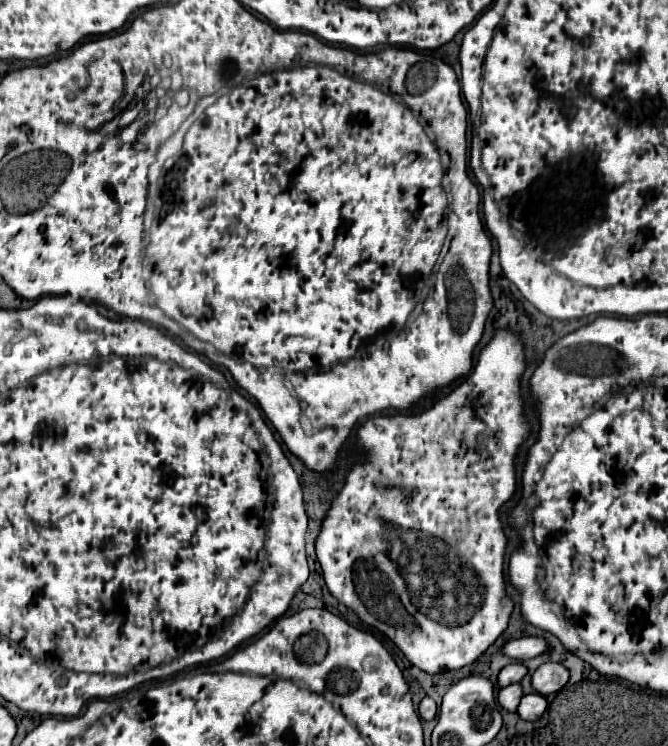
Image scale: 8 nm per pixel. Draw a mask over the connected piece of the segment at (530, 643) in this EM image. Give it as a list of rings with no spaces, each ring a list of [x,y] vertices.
[[[525,636],[525,638],[519,638],[519,640],[513,640],[509,644],[505,644],[503,652],[513,658],[513,660],[529,660],[529,658],[535,658],[539,654],[543,654],[547,650],[547,640],[543,636]]]

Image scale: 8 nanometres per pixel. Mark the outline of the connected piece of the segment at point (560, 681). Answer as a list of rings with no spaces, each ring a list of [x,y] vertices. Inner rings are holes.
[[[545,662],[533,674],[533,688],[535,692],[549,696],[553,692],[559,692],[567,684],[567,680],[569,680],[569,670],[563,664]]]

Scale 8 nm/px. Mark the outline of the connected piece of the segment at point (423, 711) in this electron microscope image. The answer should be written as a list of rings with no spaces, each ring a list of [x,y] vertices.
[[[425,696],[425,698],[421,700],[421,704],[419,704],[419,716],[421,716],[423,720],[433,720],[433,718],[435,718],[435,712],[437,712],[435,702],[433,702],[429,696]]]

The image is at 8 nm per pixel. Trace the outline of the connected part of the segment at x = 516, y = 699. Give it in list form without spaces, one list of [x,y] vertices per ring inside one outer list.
[[[515,682],[515,684],[509,684],[509,686],[501,688],[497,700],[499,700],[499,704],[501,704],[505,710],[515,712],[517,706],[519,706],[519,702],[521,702],[521,696],[523,696],[523,688],[521,688],[519,682]]]

